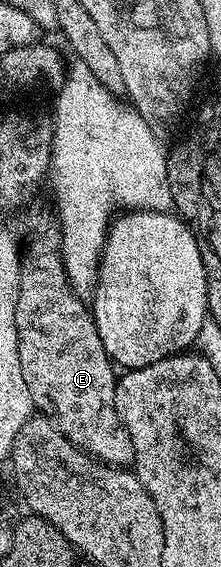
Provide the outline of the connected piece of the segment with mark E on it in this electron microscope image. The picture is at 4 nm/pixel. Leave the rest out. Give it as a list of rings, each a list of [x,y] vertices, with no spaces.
[[[55,225],[44,226],[42,233],[48,237],[48,240],[37,240],[33,237],[29,241],[29,246],[23,247],[20,256],[20,291],[16,301],[16,335],[20,343],[18,344],[18,356],[20,357],[20,367],[22,368],[22,380],[26,380],[26,388],[30,388],[33,407],[45,418],[49,418],[63,434],[71,440],[80,450],[85,450],[93,458],[99,458],[102,462],[117,468],[128,468],[134,463],[134,440],[130,440],[130,432],[122,424],[122,420],[116,411],[114,404],[114,392],[116,391],[117,371],[114,369],[114,363],[109,358],[106,348],[102,348],[102,336],[98,336],[96,321],[92,319],[92,311],[86,305],[85,299],[77,294],[72,283],[68,281],[68,273],[64,267],[64,257],[60,254],[60,231]]]

